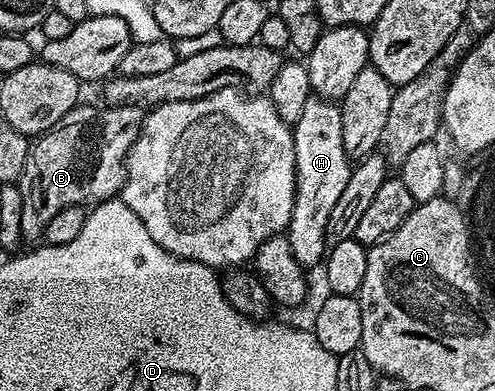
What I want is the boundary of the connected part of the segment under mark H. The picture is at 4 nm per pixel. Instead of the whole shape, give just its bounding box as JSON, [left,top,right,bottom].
[287,96,353,268]

